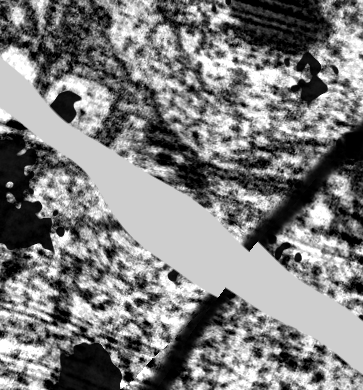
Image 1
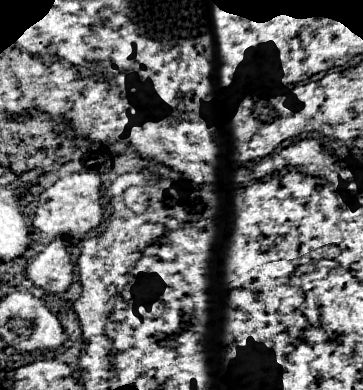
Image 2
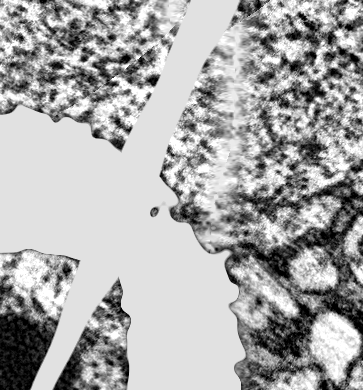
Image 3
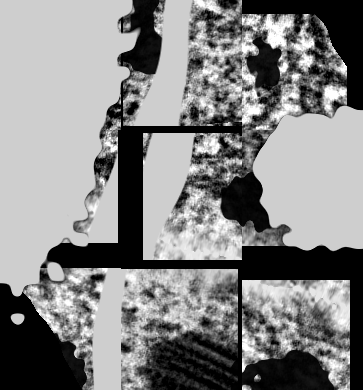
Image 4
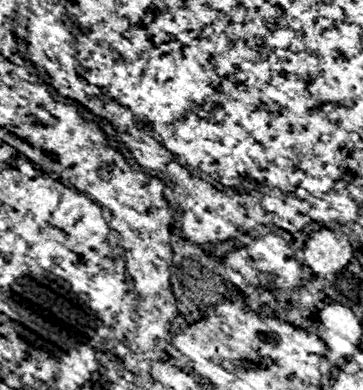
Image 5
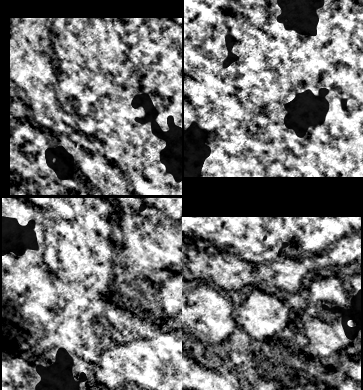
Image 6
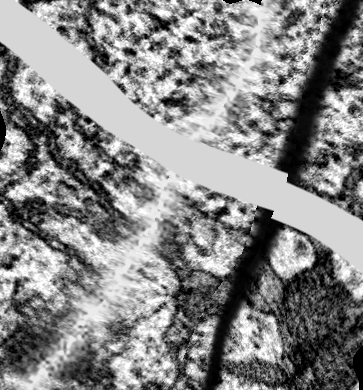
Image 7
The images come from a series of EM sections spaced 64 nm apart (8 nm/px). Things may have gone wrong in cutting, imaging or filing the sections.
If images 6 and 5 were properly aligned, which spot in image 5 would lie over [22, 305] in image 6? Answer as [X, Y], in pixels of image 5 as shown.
[83, 292]

